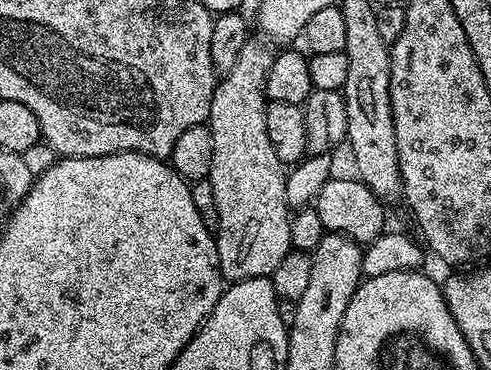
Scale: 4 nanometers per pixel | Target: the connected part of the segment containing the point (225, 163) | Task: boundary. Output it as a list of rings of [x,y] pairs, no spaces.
[[[248,38],[233,70],[222,73],[211,99],[213,166],[209,179],[219,219],[214,237],[219,269],[227,282],[269,278],[293,251],[290,238],[293,216],[285,198],[285,166],[273,154],[273,142],[269,142],[265,130],[267,79],[273,52],[259,40]]]

